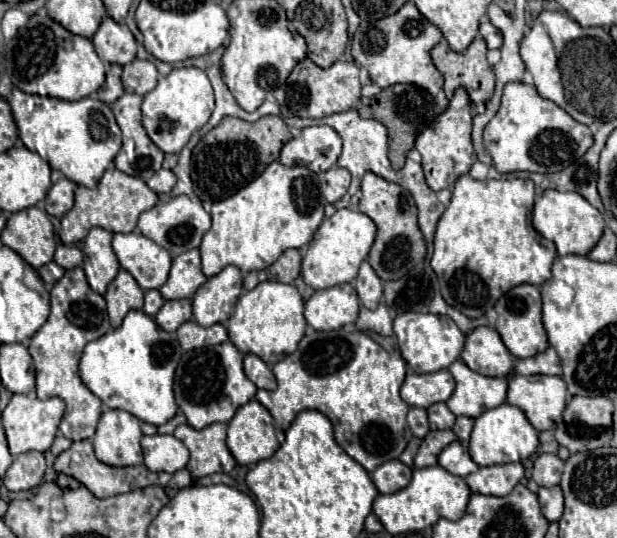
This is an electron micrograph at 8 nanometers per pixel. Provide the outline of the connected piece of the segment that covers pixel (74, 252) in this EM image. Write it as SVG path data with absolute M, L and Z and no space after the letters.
M59 244L55 250L55 262L61 268L71 270L71 268L83 264L83 252L73 244Z

